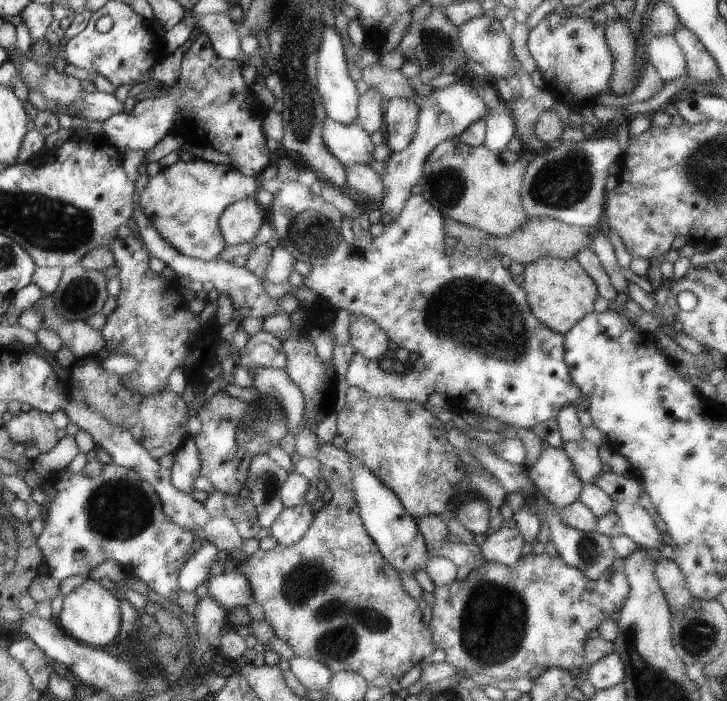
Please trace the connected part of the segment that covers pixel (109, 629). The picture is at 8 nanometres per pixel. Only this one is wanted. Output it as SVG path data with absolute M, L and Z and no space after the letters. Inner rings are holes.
M86 578L65 598L63 610L56 619L59 628L62 628L74 640L87 646L104 650L113 648L123 625L120 598L112 590L108 590L102 582L89 578Z

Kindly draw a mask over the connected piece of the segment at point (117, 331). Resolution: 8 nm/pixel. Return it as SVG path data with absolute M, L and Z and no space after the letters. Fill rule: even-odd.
M136 233L128 238L117 239L109 245L115 265L120 268L118 278L121 290L116 299L118 306L106 318L104 328L99 332L105 341L105 348L112 354L136 357L136 370L122 375L124 384L142 396L156 396L168 388L171 373L180 369L188 378L192 375L192 366L200 362L190 354L196 338L202 338L204 324L199 324L198 316L189 311L189 303L176 294L172 288L174 279L163 278L152 270L152 254Z

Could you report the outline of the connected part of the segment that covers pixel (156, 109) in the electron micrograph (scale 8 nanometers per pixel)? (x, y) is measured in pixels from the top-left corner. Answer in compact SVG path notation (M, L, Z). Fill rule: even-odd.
M205 34L188 43L188 51L182 58L180 76L165 97L146 99L138 102L132 112L113 115L102 124L102 132L106 138L120 151L143 150L145 153L154 148L168 134L174 133L174 128L188 125L208 135L206 144L228 156L230 165L240 170L242 174L256 176L262 174L270 165L270 154L266 146L267 138L263 134L264 116L268 109L258 100L254 86L248 86L242 76L243 64L236 60L223 58L215 51L214 44Z

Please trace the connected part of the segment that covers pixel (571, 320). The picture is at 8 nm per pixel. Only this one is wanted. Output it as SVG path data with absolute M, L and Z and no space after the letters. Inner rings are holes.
M540 258L527 264L523 274L532 314L551 330L564 335L582 318L587 317L588 312L594 312L598 288L575 258Z

